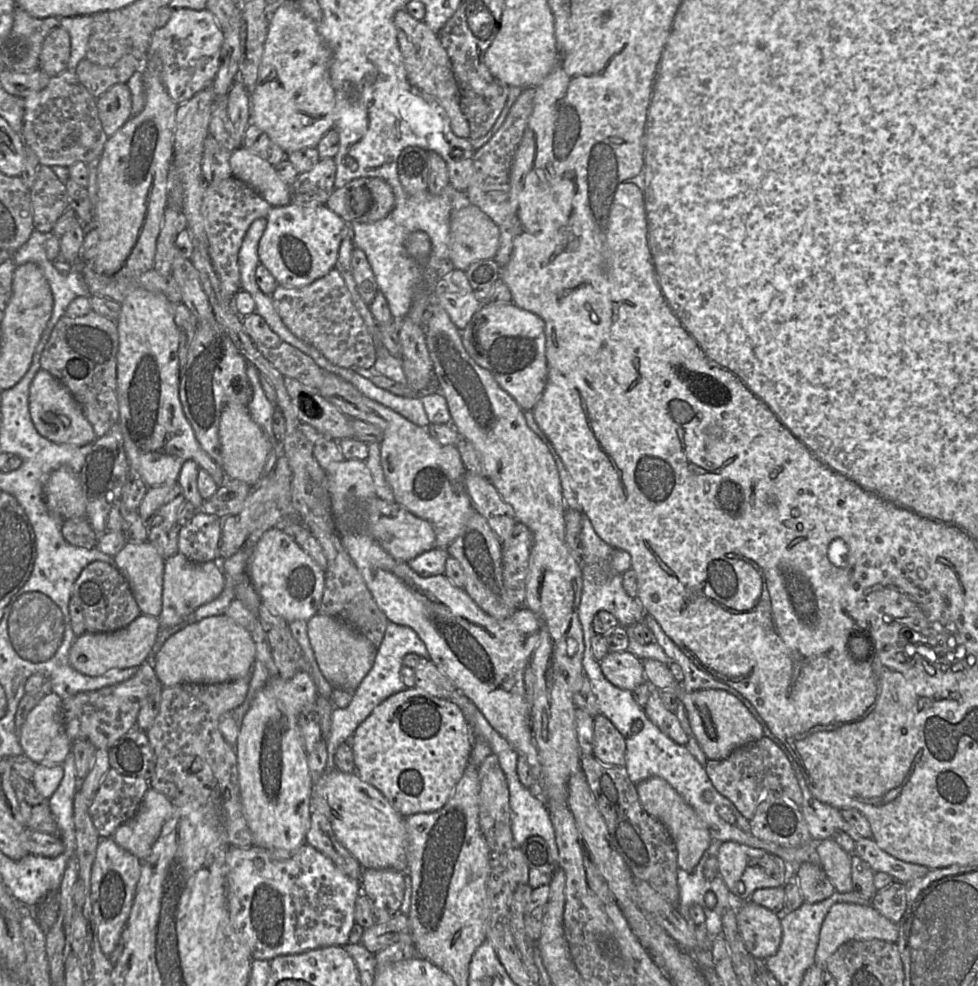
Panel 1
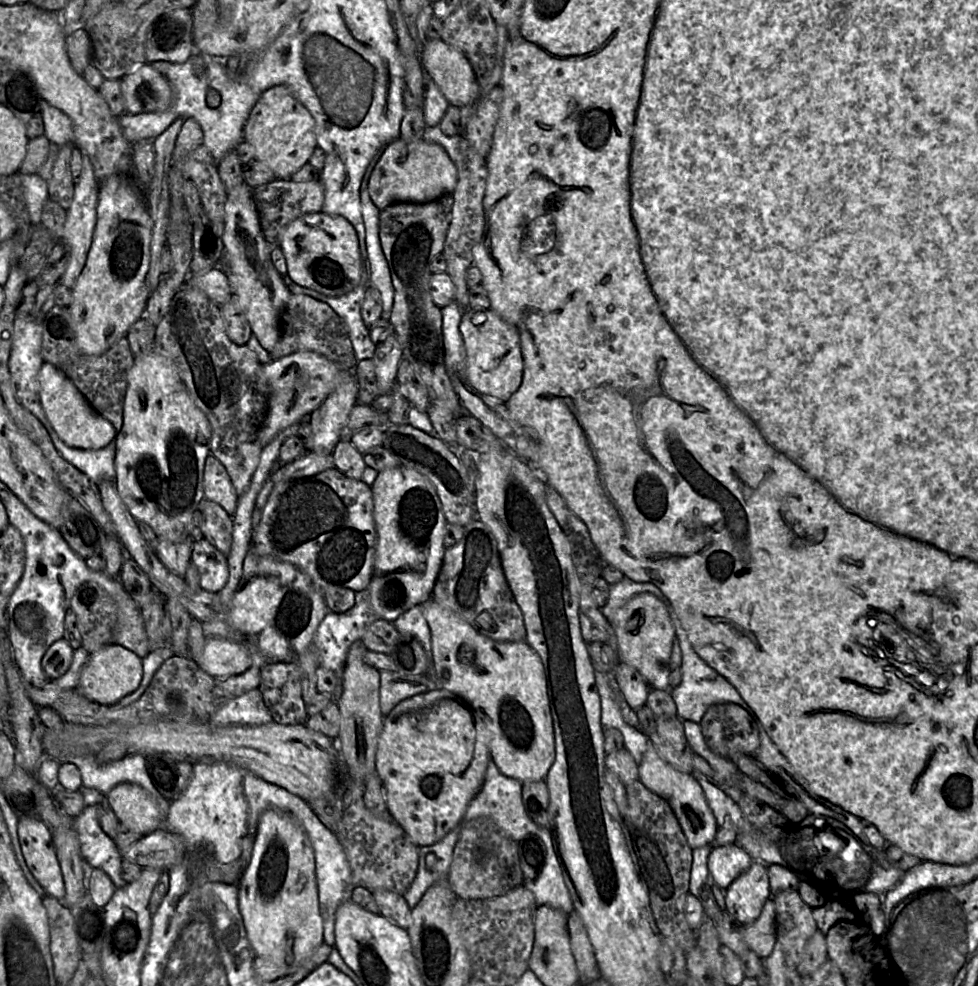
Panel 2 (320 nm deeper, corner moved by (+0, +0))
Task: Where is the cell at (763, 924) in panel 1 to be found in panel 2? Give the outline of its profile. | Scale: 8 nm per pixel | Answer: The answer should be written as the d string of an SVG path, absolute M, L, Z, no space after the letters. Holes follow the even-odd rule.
M753 861L725 890L726 911L740 926L753 923L772 896L767 867L764 862Z

